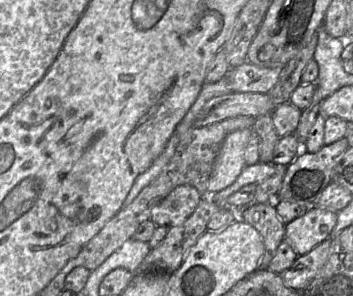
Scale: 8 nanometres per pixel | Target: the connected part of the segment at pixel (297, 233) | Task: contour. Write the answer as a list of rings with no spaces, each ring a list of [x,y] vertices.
[[[316,205],[309,207],[305,214],[285,225],[285,240],[298,256],[310,252],[331,236],[337,213]]]

